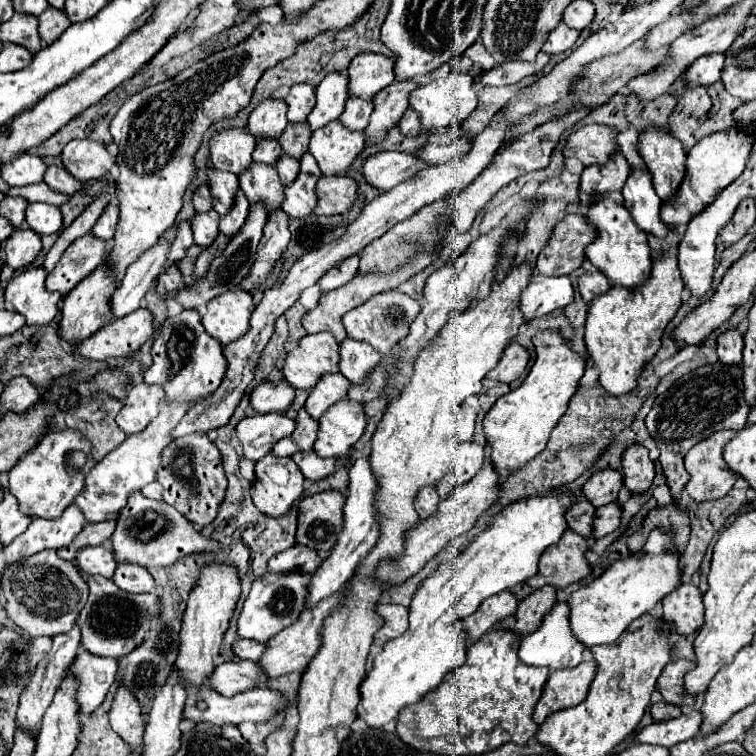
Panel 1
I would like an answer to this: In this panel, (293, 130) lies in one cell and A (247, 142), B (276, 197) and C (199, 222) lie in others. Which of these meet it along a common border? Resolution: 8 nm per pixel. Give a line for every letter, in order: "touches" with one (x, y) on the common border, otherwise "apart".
A: apart
B: apart
C: apart

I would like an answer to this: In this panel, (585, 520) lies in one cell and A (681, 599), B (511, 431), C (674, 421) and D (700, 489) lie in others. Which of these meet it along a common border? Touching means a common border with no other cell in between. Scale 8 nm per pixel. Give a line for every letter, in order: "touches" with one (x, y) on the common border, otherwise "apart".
A: apart
B: apart
C: apart
D: apart

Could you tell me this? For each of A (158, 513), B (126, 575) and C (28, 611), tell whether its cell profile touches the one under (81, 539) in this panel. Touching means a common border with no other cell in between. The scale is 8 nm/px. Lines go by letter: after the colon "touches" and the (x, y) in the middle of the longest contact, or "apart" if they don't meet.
A: touches (114, 528)
B: apart
C: touches (62, 558)

